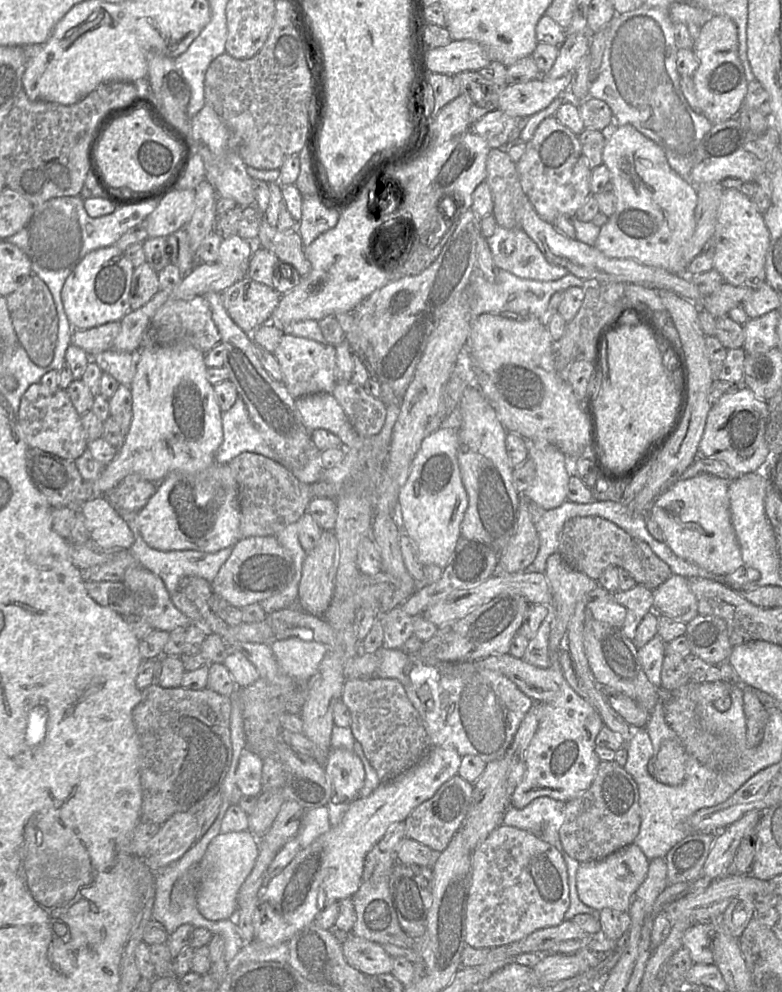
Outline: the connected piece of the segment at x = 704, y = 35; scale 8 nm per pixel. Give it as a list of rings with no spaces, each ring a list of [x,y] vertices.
[[[713,16],[700,30],[694,43],[698,68],[693,77],[700,110],[713,124],[735,117],[742,108],[748,82],[738,54],[738,33],[727,16]]]

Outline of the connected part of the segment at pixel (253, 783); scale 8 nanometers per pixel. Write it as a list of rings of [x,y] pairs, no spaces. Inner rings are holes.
[[[248,748],[241,752],[236,770],[236,783],[242,795],[258,796],[263,791],[263,761],[257,753]]]

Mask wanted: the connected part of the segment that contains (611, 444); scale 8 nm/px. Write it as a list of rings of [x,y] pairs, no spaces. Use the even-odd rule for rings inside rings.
[[[625,325],[608,334],[601,354],[602,378],[592,405],[596,424],[596,442],[604,472],[618,475],[630,471],[642,462],[664,436],[671,425],[679,395],[679,373],[670,371],[663,363],[659,348],[648,328]]]

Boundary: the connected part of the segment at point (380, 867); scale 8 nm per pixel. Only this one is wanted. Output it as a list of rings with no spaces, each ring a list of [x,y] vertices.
[[[383,837],[367,854],[361,885],[352,896],[357,920],[351,933],[381,945],[394,944],[400,947],[415,948],[416,940],[401,928],[390,897],[388,881],[392,867],[397,860],[395,848],[387,848]]]

